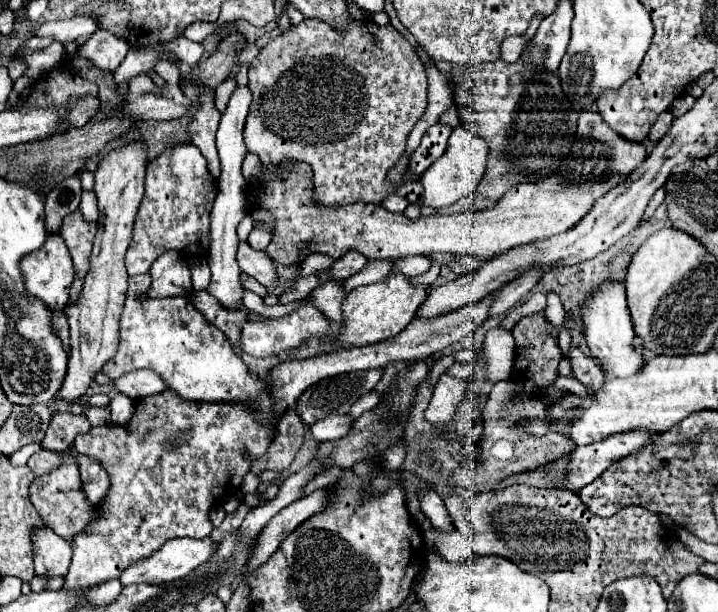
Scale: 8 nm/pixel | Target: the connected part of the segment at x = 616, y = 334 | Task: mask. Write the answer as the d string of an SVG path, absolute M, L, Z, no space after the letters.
M608 277L598 285L598 289L594 289L594 293L580 307L580 323L590 355L598 361L598 365L606 375L630 377L642 369L644 357L632 349L634 329L626 307L624 285L620 285L620 281Z

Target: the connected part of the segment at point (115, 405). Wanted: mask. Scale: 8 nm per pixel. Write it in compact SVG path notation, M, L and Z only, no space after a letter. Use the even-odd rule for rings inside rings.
M114 395L110 399L110 419L114 425L128 423L134 415L134 401L126 399L126 395Z

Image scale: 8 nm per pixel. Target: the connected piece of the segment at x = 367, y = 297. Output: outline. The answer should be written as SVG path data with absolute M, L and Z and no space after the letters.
M390 273L386 281L356 287L342 303L342 323L336 335L330 335L330 343L350 349L350 347L366 347L380 341L386 341L398 331L406 329L406 325L416 317L418 307L426 301L428 287L412 287L408 277L400 273Z

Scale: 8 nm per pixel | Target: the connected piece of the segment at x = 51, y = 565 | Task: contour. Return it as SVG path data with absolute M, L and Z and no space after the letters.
M42 527L42 531L34 531L32 543L36 575L64 577L72 559L70 543L46 527Z

